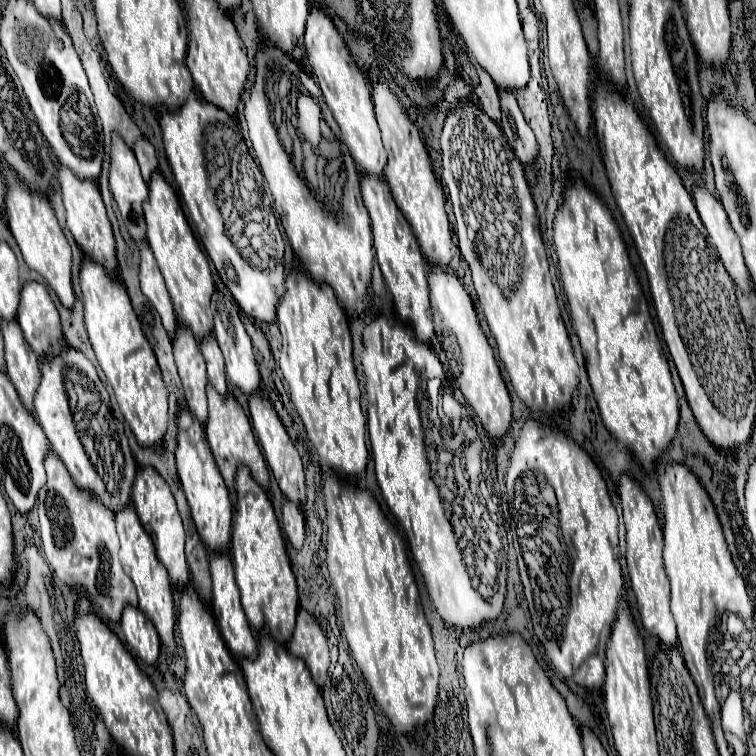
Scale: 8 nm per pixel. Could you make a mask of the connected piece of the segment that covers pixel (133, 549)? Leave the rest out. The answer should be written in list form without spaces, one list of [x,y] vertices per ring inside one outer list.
[[[125,505],[125,509],[117,511],[117,519],[115,519],[115,521],[117,521],[117,533],[119,533],[119,539],[121,539],[121,551],[119,551],[121,565],[123,565],[125,573],[133,579],[133,583],[135,583],[135,587],[137,587],[139,609],[141,609],[141,611],[153,621],[153,625],[157,627],[157,633],[159,633],[159,637],[161,637],[163,647],[165,647],[167,651],[171,651],[173,655],[179,653],[179,655],[183,657],[179,645],[175,643],[175,635],[173,635],[173,631],[175,631],[175,611],[173,611],[173,591],[171,591],[171,583],[169,583],[169,573],[167,573],[167,569],[157,561],[157,553],[155,553],[153,539],[149,537],[149,533],[145,533],[145,529],[143,529],[143,525],[141,525],[141,521],[139,521],[139,517],[137,517],[133,505]]]

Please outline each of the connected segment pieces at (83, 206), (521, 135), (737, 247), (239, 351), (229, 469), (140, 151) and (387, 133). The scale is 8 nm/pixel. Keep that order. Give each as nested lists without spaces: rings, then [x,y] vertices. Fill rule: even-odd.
[[[63,165],[59,167],[59,183],[61,183],[63,205],[67,209],[67,227],[73,233],[77,245],[83,249],[85,255],[89,255],[93,261],[101,263],[109,273],[115,275],[115,269],[117,269],[115,237],[111,231],[111,223],[107,219],[107,211],[105,211],[97,183],[89,179],[79,179],[75,173],[71,173],[71,169]]]
[[[499,91],[499,99],[501,99],[501,111],[503,111],[501,129],[503,129],[511,149],[519,157],[519,161],[523,165],[531,165],[537,155],[535,135],[533,135],[531,127],[527,125],[513,91]]]
[[[697,185],[693,189],[693,201],[695,201],[699,217],[707,229],[707,235],[709,235],[713,247],[717,249],[719,259],[723,261],[727,273],[735,281],[737,289],[741,289],[743,293],[749,293],[753,283],[747,273],[741,243],[739,243],[739,237],[735,235],[733,227],[729,225],[729,219],[727,219],[727,213],[725,213],[721,201],[715,195],[711,195],[703,185]]]
[[[219,291],[213,293],[211,299],[211,307],[213,307],[213,317],[215,317],[215,337],[219,341],[219,347],[223,351],[225,357],[225,371],[227,371],[227,379],[237,385],[243,393],[255,393],[261,387],[261,375],[257,369],[257,361],[253,355],[253,345],[251,345],[251,337],[247,335],[243,321],[239,317],[239,307],[233,301],[233,297],[225,297]]]
[[[213,385],[207,387],[207,399],[209,399],[209,419],[205,423],[205,433],[207,433],[211,451],[215,455],[217,467],[231,491],[231,497],[235,497],[235,473],[237,473],[239,465],[247,465],[251,469],[251,475],[255,477],[255,481],[263,489],[269,489],[269,469],[267,469],[267,463],[263,459],[263,453],[253,435],[253,427],[243,411],[243,407],[237,403],[237,399],[231,393],[227,393],[225,397],[219,397],[219,393],[213,389]]]
[[[141,137],[141,139],[133,145],[133,153],[135,153],[135,157],[137,157],[139,165],[141,165],[143,179],[149,181],[151,173],[157,169],[157,155],[155,155],[153,145],[151,145],[145,137]]]
[[[373,85],[373,103],[377,113],[377,123],[383,133],[383,145],[387,149],[389,161],[385,167],[385,179],[391,187],[393,199],[405,219],[409,221],[423,255],[431,265],[449,265],[453,257],[453,241],[451,241],[451,225],[445,211],[445,195],[441,183],[433,175],[429,153],[421,141],[419,129],[409,119],[403,109],[399,97],[389,89],[389,85]]]

